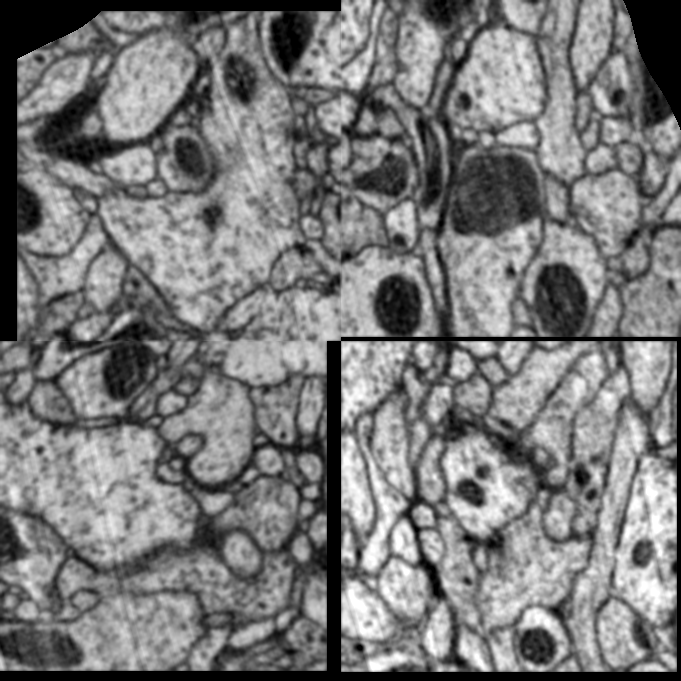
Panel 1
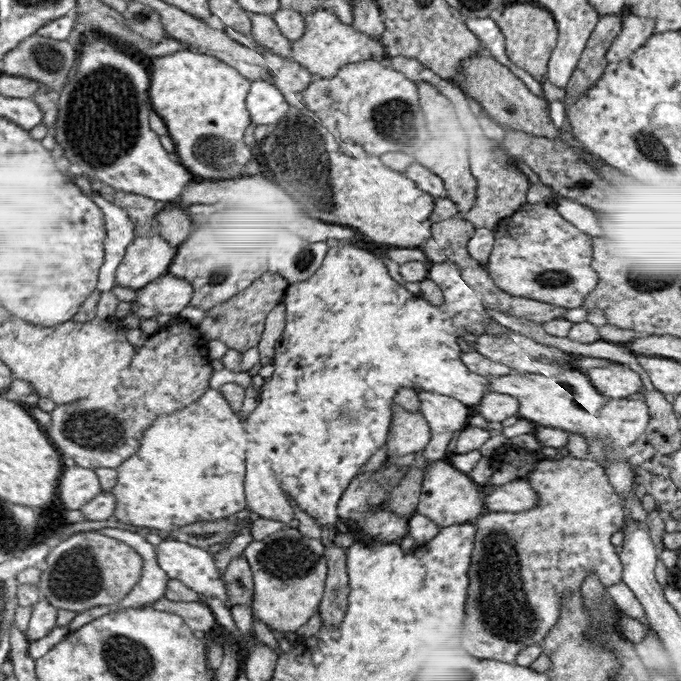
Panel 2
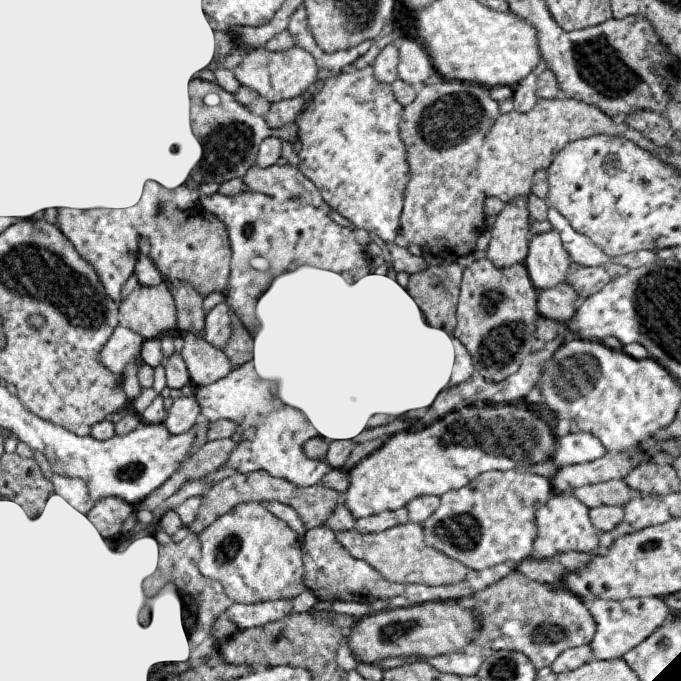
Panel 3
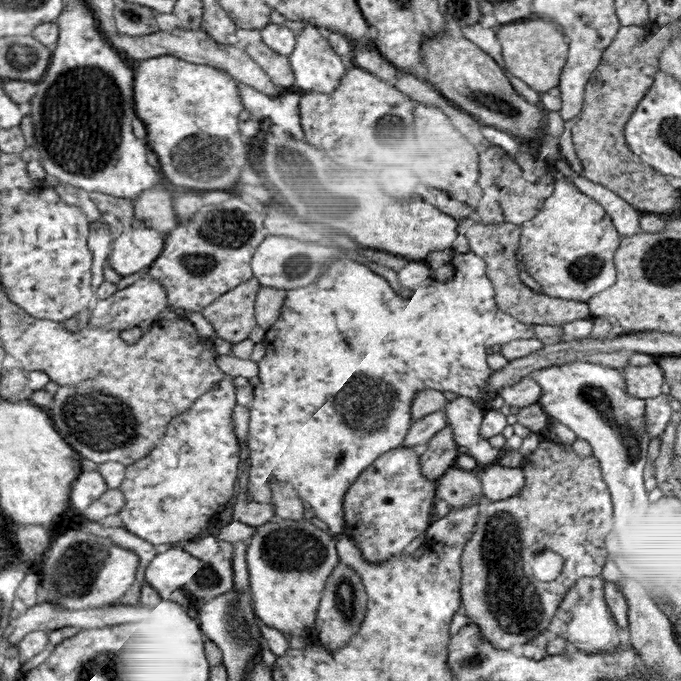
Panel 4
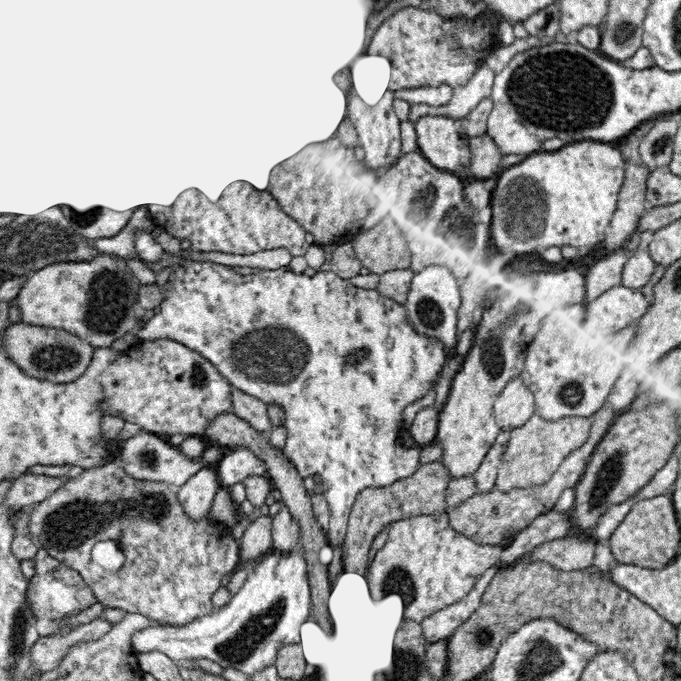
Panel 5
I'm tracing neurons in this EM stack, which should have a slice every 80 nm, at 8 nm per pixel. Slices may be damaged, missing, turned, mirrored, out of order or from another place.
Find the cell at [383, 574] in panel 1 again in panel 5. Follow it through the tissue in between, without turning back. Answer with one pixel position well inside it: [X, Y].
[290, 660]

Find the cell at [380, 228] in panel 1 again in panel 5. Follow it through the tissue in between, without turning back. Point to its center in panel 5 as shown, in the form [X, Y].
[379, 251]

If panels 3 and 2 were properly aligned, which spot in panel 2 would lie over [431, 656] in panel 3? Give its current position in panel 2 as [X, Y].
[502, 57]

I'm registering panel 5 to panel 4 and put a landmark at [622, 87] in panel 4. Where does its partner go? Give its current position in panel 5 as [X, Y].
[591, 605]

